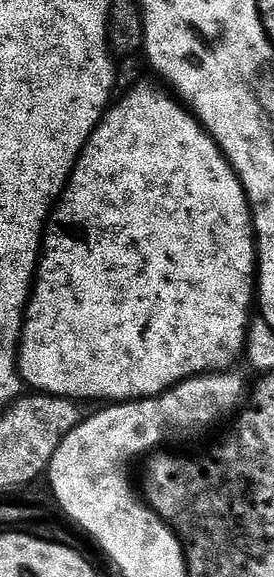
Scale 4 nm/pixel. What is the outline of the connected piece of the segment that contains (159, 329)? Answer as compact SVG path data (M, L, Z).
M140 85L105 112L98 127L84 144L84 150L68 177L68 184L64 186L60 200L48 218L42 234L40 264L36 267L28 308L24 311L24 325L20 329L20 344L16 354L16 368L21 382L27 388L29 385L32 388L29 390L37 394L68 397L77 403L143 401L146 397L160 396L189 377L227 370L231 366L228 364L244 352L250 318L254 313L254 298L258 293L256 230L252 227L248 196L240 176L232 170L231 163L224 158L224 152L217 147L212 136L175 96L160 89Z

